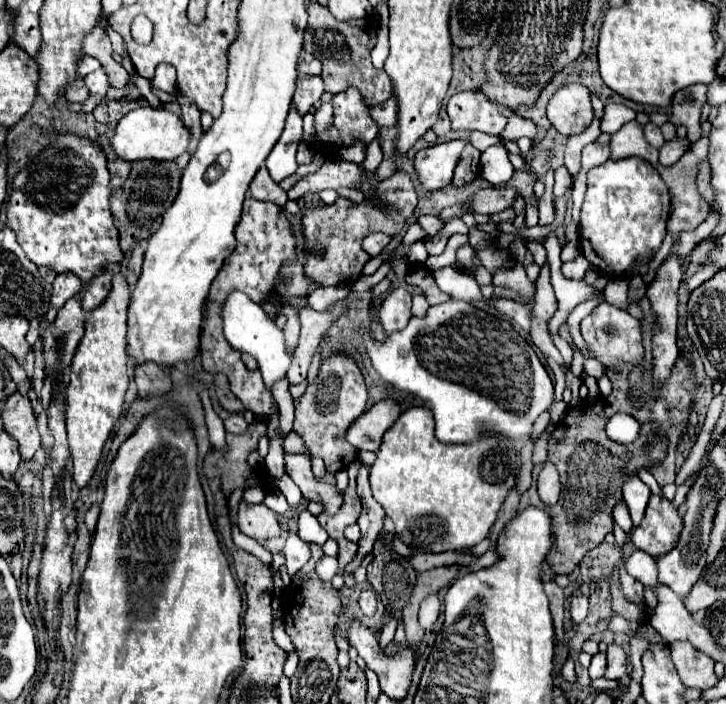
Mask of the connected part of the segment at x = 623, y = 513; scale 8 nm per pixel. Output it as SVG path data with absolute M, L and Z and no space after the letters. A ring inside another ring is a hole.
M621 502L621 504L615 506L615 510L613 510L613 518L615 518L615 522L617 522L627 534L633 530L633 522L631 522L631 516L629 516L629 512L627 512L625 502Z

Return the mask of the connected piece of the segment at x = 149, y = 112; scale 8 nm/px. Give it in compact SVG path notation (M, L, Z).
M137 108L125 114L119 124L115 126L115 134L111 138L113 152L119 160L125 162L139 162L139 160L175 160L179 158L191 142L187 128L177 114L155 110L155 108Z

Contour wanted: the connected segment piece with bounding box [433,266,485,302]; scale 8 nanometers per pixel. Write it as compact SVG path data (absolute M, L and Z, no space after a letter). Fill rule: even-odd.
M451 266L447 268L441 268L437 272L433 272L435 276L435 282L437 286L449 294L451 298L457 298L457 300L465 300L465 302L471 302L471 300L485 300L479 292L479 284L473 276L467 276L459 270L453 270Z

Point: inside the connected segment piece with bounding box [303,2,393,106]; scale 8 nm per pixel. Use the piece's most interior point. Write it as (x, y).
(343, 47)

